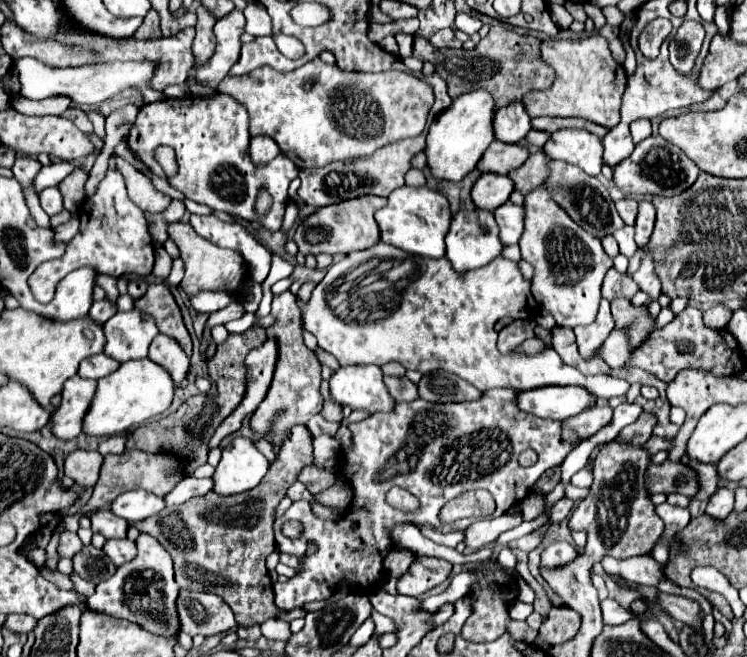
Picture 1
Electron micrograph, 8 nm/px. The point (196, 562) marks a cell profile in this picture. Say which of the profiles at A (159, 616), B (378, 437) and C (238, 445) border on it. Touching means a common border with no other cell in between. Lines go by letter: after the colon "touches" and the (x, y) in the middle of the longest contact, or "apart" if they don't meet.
A: touches (168, 552)
B: touches (276, 604)
C: touches (244, 491)

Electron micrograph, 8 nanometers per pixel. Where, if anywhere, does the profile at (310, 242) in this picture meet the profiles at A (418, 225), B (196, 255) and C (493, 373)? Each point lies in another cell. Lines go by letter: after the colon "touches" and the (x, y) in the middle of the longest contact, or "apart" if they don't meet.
A: touches (376, 219)
B: apart
C: touches (363, 248)

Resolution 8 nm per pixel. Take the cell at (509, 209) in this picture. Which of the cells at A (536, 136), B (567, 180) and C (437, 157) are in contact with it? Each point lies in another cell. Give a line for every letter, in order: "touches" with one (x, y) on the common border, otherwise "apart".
A: apart
B: apart
C: apart

